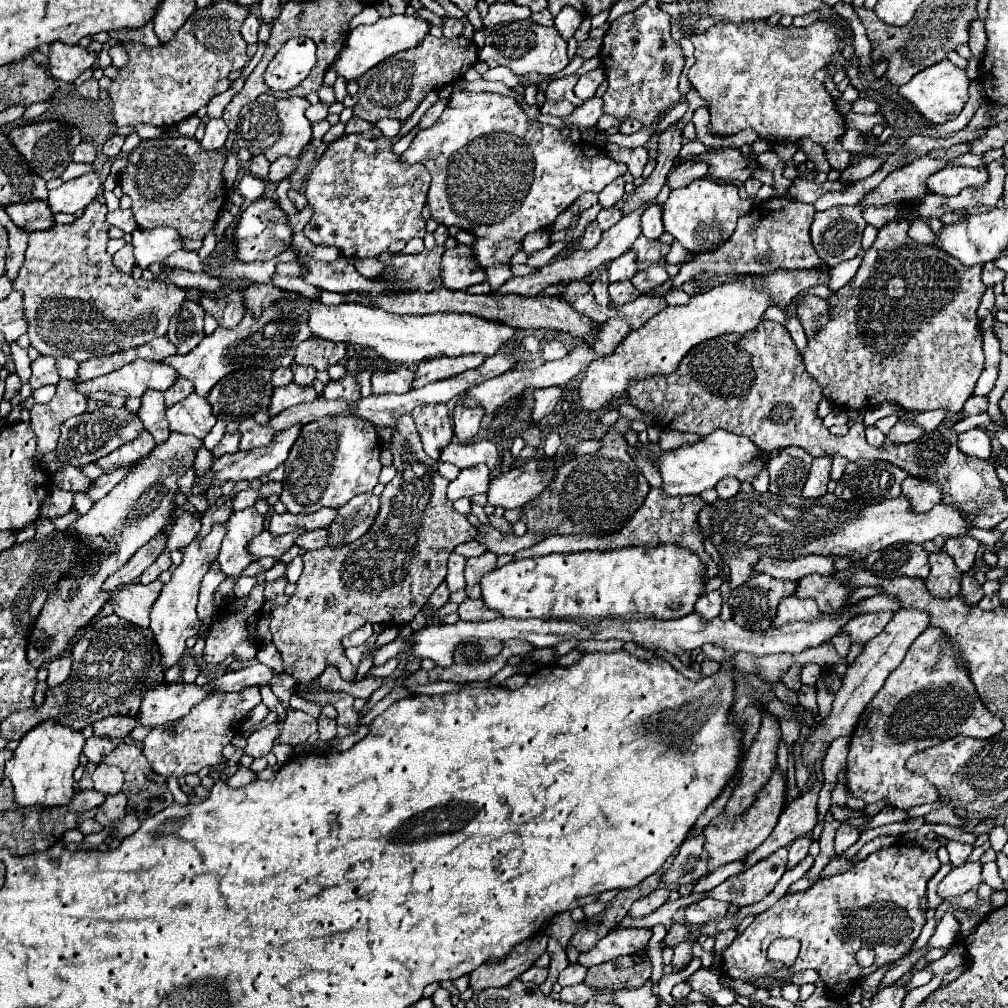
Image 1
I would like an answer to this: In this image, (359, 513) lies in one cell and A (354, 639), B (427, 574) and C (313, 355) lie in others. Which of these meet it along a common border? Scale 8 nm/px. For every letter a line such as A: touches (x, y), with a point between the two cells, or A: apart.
A: apart
B: touches (363, 534)
C: apart

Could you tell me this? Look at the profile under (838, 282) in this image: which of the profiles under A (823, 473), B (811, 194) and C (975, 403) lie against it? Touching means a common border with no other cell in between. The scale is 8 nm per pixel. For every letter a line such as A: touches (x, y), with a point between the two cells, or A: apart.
A: apart
B: apart
C: apart

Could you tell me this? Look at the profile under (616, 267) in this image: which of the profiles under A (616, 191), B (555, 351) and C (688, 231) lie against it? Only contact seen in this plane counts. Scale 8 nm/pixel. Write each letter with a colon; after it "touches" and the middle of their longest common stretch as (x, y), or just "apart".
A: apart
B: apart
C: apart

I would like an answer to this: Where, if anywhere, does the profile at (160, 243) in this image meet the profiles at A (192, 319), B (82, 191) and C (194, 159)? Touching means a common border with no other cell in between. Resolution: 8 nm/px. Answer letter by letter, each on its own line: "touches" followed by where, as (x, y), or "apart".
A: apart
B: apart
C: touches (169, 227)

